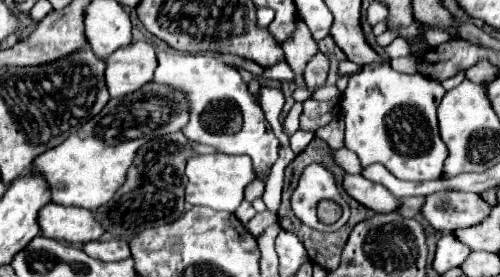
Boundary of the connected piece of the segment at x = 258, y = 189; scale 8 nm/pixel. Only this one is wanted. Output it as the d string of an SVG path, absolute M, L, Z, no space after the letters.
M254 180L252 184L248 184L246 186L246 190L244 190L244 198L248 200L248 202L254 202L256 198L260 198L262 194L264 194L264 182L260 182L260 180Z

